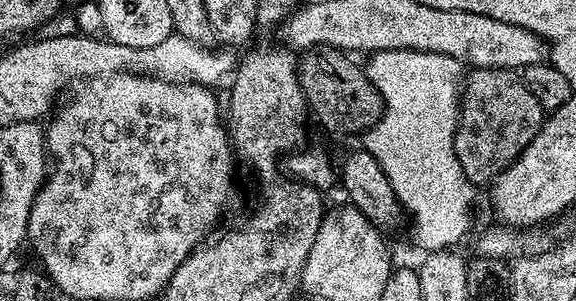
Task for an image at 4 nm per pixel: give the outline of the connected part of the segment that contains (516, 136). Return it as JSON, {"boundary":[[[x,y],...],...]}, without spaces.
{"boundary":[[[472,69],[461,86],[459,125],[455,132],[455,151],[461,164],[461,172],[465,172],[465,176],[473,184],[494,182],[495,177],[511,165],[515,157],[529,145],[533,136],[537,136],[537,132],[543,126],[544,117],[543,106],[537,104],[533,92],[525,88],[522,77],[516,71]]]}

